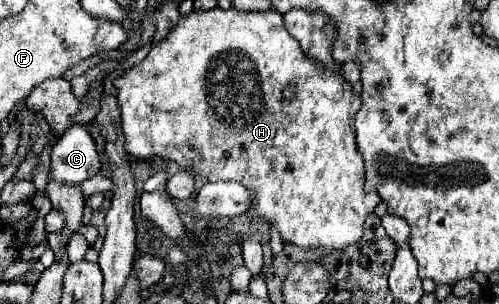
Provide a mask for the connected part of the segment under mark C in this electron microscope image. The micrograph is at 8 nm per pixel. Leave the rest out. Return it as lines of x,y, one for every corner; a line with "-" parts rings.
73,124
53,146
51,178
65,184
81,184
101,170
97,144
85,126

